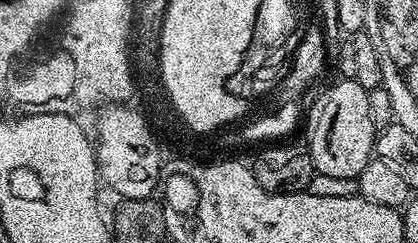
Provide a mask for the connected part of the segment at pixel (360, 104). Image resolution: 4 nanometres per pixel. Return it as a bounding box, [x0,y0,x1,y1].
[308,79,376,179]

